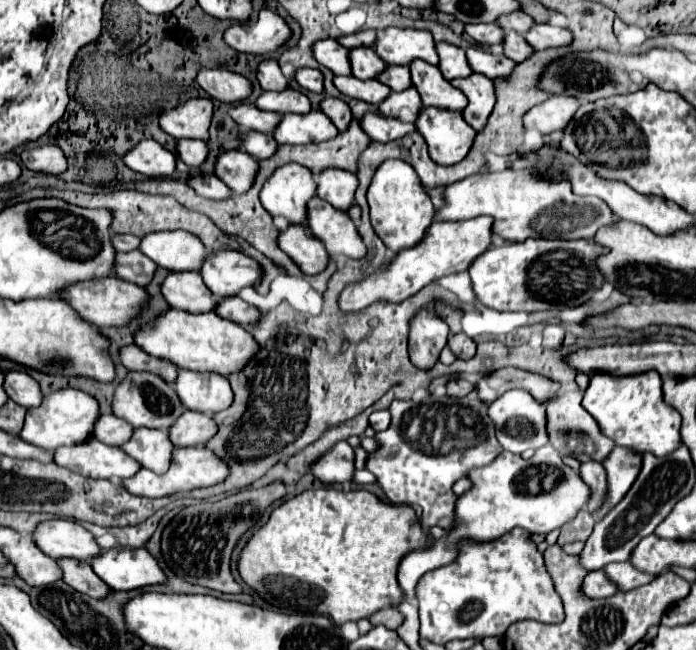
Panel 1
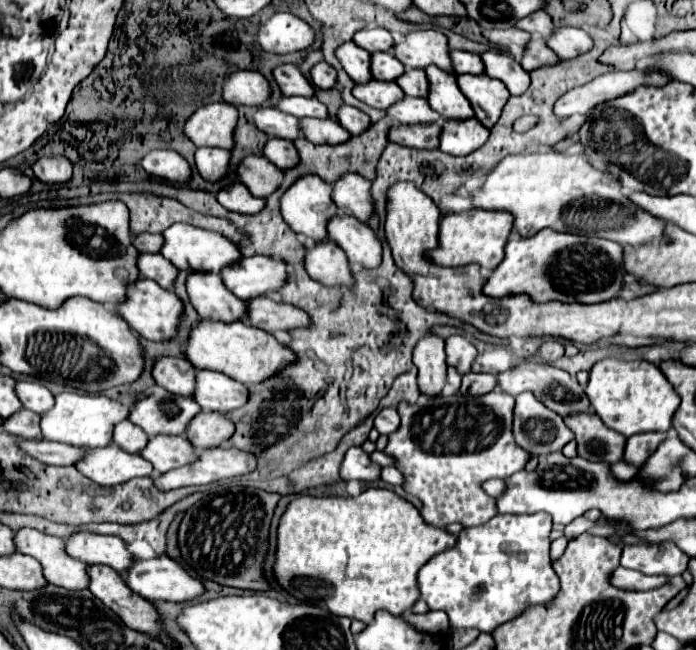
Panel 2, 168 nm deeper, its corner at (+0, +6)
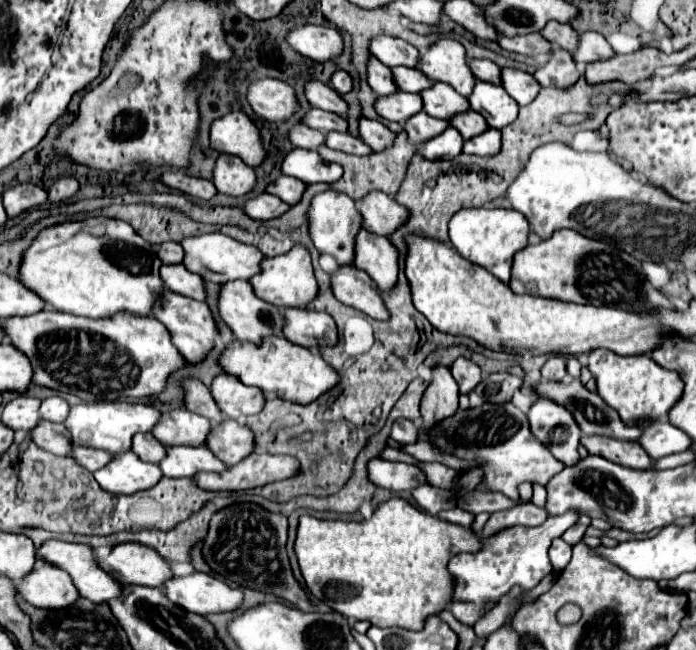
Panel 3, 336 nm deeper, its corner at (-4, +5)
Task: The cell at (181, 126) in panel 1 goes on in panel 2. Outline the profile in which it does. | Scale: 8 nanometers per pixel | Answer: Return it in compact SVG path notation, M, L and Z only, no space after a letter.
M210 103L206 107L200 107L194 111L190 119L186 119L186 137L196 145L196 147L222 147L222 149L232 149L232 131L238 121L238 111L230 103Z

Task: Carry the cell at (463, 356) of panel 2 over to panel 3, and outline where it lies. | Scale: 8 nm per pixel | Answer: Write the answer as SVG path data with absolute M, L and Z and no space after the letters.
M458 358L452 366L452 376L454 380L458 382L458 388L460 388L460 394L470 394L476 384L482 382L482 374L480 374L480 368L470 362L470 360L464 360L464 358Z

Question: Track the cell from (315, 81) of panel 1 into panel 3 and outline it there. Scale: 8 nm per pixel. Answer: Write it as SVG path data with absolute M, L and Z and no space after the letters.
M336 70L334 76L332 76L332 80L330 80L330 86L332 86L334 90L338 90L340 94L348 94L348 92L352 90L352 78L350 78L350 74L344 72L344 70Z

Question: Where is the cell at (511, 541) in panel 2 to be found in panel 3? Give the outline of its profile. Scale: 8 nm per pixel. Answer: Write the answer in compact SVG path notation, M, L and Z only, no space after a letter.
M566 512L562 516L548 516L548 520L538 528L510 528L504 530L492 538L484 538L484 546L480 552L474 554L456 554L448 570L452 572L456 580L454 600L470 600L470 602L488 602L498 600L502 594L506 594L514 584L520 584L520 588L530 590L538 586L538 582L554 572L552 562L548 558L548 548L554 536L562 536L568 528L572 528L578 522L580 512Z

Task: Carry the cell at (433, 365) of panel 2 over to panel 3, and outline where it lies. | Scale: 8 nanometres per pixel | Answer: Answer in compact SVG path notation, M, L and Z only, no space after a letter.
M438 366L432 370L432 382L422 398L422 428L432 428L444 416L452 416L458 410L458 384L454 384L448 368Z

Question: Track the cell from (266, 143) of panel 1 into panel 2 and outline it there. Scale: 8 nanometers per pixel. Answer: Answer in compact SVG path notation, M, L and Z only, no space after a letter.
M270 137L264 143L264 157L270 159L278 169L290 169L298 163L298 153L292 141L280 139L280 137Z

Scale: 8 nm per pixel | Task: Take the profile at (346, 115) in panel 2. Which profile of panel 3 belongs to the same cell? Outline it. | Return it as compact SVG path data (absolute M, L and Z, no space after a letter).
M362 118L360 120L360 138L374 150L374 152L384 152L390 142L394 142L394 132L388 130L382 122Z

